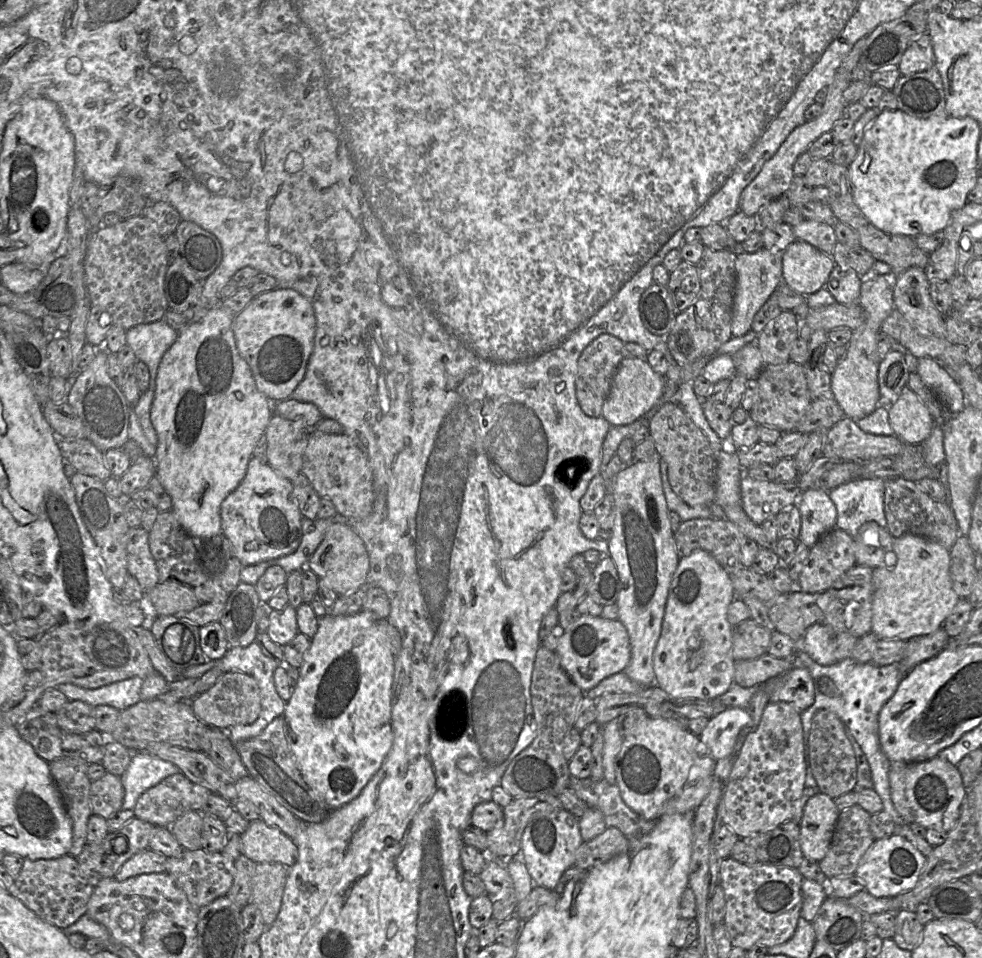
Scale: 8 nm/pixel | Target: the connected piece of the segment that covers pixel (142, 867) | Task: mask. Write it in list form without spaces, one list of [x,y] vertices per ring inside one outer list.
[[[151,849],[142,850],[128,859],[114,875],[117,881],[148,873],[164,873],[166,859],[163,854]]]

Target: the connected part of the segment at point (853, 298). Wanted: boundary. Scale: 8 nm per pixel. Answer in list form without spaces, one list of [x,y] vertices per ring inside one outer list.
[[[835,264],[824,288],[832,294],[837,303],[850,305],[859,302],[861,283],[855,270],[843,269]]]

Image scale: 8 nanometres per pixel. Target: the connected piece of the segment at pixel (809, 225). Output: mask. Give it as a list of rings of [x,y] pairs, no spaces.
[[[804,219],[792,227],[796,240],[809,243],[828,256],[832,256],[837,243],[832,224]]]

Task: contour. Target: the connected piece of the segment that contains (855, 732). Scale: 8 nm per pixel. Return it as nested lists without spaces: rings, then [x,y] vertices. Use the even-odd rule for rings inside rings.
[[[795,651],[794,656],[794,668],[792,668],[789,672],[781,675],[780,677],[771,679],[764,684],[771,684],[769,694],[770,702],[786,702],[795,708],[795,710],[800,714],[803,736],[804,730],[805,733],[810,732],[811,722],[817,711],[825,709],[837,714],[852,737],[860,745],[866,756],[873,780],[873,789],[881,799],[883,804],[883,811],[891,816],[897,828],[903,825],[905,822],[895,809],[890,797],[890,761],[885,756],[880,746],[878,717],[884,704],[893,696],[897,690],[897,687],[905,673],[903,673],[898,664],[877,666],[872,662],[860,663],[852,658],[848,658],[830,666],[821,666],[814,662],[807,654],[803,653],[802,651]]]

